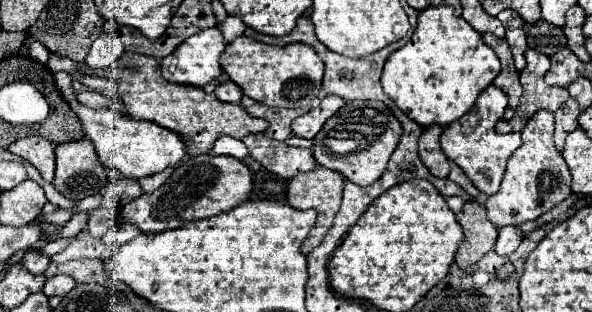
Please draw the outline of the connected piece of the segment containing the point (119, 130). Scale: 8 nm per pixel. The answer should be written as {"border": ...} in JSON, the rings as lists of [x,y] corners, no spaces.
{"border":[[[60,71],[54,74],[55,84],[65,100],[70,104],[71,109],[77,113],[77,117],[83,123],[83,129],[87,137],[91,137],[95,151],[99,159],[105,163],[108,169],[117,169],[129,179],[141,179],[153,173],[161,173],[169,167],[175,167],[181,163],[181,159],[187,155],[187,143],[177,133],[163,129],[161,125],[155,125],[151,121],[135,121],[127,117],[125,113],[119,113],[115,109],[102,108],[99,111],[83,107],[77,101],[72,86],[72,78],[69,73]]]}

